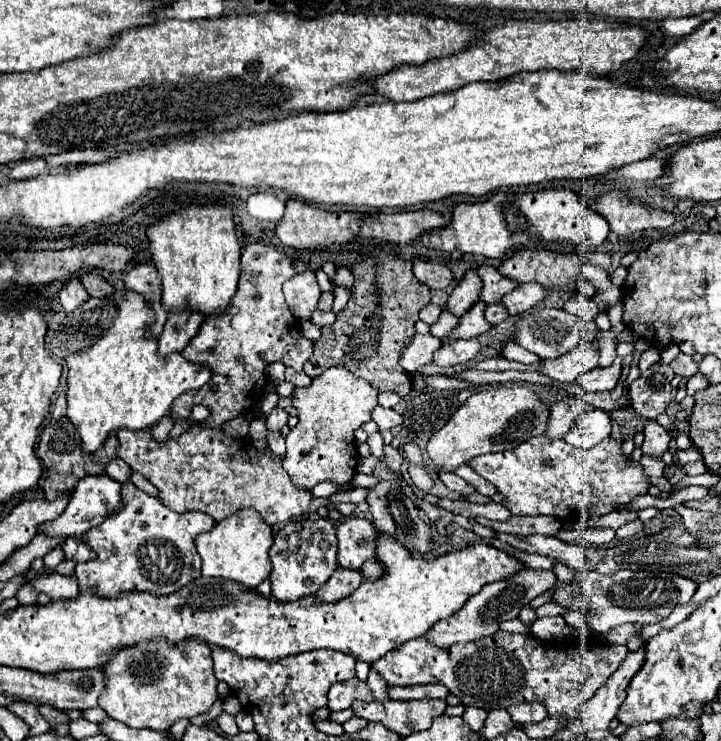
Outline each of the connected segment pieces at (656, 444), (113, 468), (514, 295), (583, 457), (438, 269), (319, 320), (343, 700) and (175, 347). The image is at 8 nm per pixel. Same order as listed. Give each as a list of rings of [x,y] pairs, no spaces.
[[[648,422],[644,428],[644,444],[642,444],[642,454],[652,456],[652,458],[662,458],[662,454],[670,448],[670,434],[658,424],[658,422]]]
[[[116,458],[114,462],[110,462],[106,466],[106,474],[116,482],[128,482],[130,474],[132,474],[132,468],[122,458]]]
[[[536,282],[520,284],[510,294],[502,296],[502,304],[510,316],[516,316],[516,314],[522,314],[522,312],[534,308],[536,304],[540,304],[544,300],[544,296],[546,296],[546,290],[540,284],[536,284]]]
[[[536,436],[530,438],[528,442],[522,442],[514,450],[498,452],[498,454],[488,454],[488,456],[478,456],[470,466],[488,482],[492,482],[500,494],[504,494],[504,506],[512,514],[528,514],[528,516],[538,516],[538,514],[548,514],[558,520],[570,518],[572,512],[586,512],[588,516],[602,516],[612,512],[620,504],[628,504],[634,496],[646,494],[648,488],[652,486],[648,476],[644,474],[640,464],[628,464],[628,458],[620,450],[620,442],[606,438],[598,446],[590,450],[582,450],[576,446],[562,442],[550,442],[546,436]]]
[[[426,260],[414,262],[414,274],[430,290],[444,290],[450,286],[450,282],[454,278],[446,266],[436,264],[436,262],[426,262]]]
[[[316,310],[312,314],[312,324],[316,324],[318,328],[330,326],[330,324],[334,324],[334,320],[336,320],[336,314],[334,312],[320,312],[320,310]]]
[[[354,678],[354,680],[332,684],[332,688],[328,692],[328,708],[332,712],[350,708],[354,700],[362,700],[362,702],[372,702],[374,700],[366,682],[360,682],[358,678]]]
[[[168,314],[164,332],[158,340],[158,356],[168,358],[174,352],[182,352],[190,338],[198,334],[202,322],[204,318],[200,314]]]

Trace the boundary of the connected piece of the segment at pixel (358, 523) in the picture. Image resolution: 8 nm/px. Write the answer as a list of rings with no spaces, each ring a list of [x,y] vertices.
[[[348,518],[336,528],[338,536],[338,564],[348,570],[362,572],[368,560],[376,560],[378,530],[370,520]]]

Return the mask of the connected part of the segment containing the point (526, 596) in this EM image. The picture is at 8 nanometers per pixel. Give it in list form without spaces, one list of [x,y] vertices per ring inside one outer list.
[[[522,568],[514,576],[510,576],[506,580],[492,582],[484,586],[458,612],[454,612],[446,620],[436,622],[426,638],[430,642],[434,642],[434,646],[438,646],[438,648],[448,648],[448,646],[452,646],[456,642],[470,642],[470,640],[480,640],[484,636],[490,636],[490,634],[494,634],[498,630],[500,622],[518,618],[518,612],[522,610],[522,606],[526,606],[536,596],[548,592],[550,588],[554,588],[556,582],[558,582],[558,578],[556,578],[556,574],[552,570]]]

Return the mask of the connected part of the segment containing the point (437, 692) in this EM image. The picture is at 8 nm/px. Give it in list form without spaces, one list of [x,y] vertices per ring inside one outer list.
[[[441,684],[394,686],[390,688],[392,700],[422,700],[422,698],[448,698],[450,690]]]

